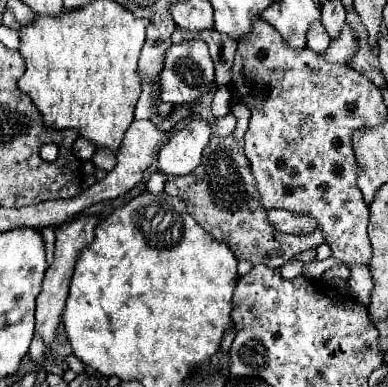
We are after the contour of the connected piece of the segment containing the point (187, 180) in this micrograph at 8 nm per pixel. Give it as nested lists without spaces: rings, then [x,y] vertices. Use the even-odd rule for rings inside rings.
[[[235,130],[225,138],[213,136],[203,150],[201,166],[183,178],[167,178],[165,192],[169,196],[179,196],[185,202],[187,212],[199,222],[199,226],[207,230],[217,242],[227,244],[237,260],[249,260],[253,264],[279,268],[295,254],[317,248],[325,240],[319,230],[307,236],[291,236],[277,232],[271,226],[265,208],[259,202],[259,192],[255,188],[249,160],[243,154],[243,134],[245,132]]]

